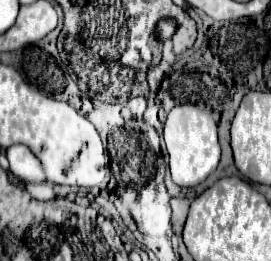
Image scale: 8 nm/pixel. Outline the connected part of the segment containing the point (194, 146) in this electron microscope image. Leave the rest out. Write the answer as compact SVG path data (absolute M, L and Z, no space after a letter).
M191 102L174 106L164 124L164 142L170 156L170 172L172 180L178 186L194 186L202 182L212 170L216 170L220 162L220 144L216 134L214 118L199 104Z

